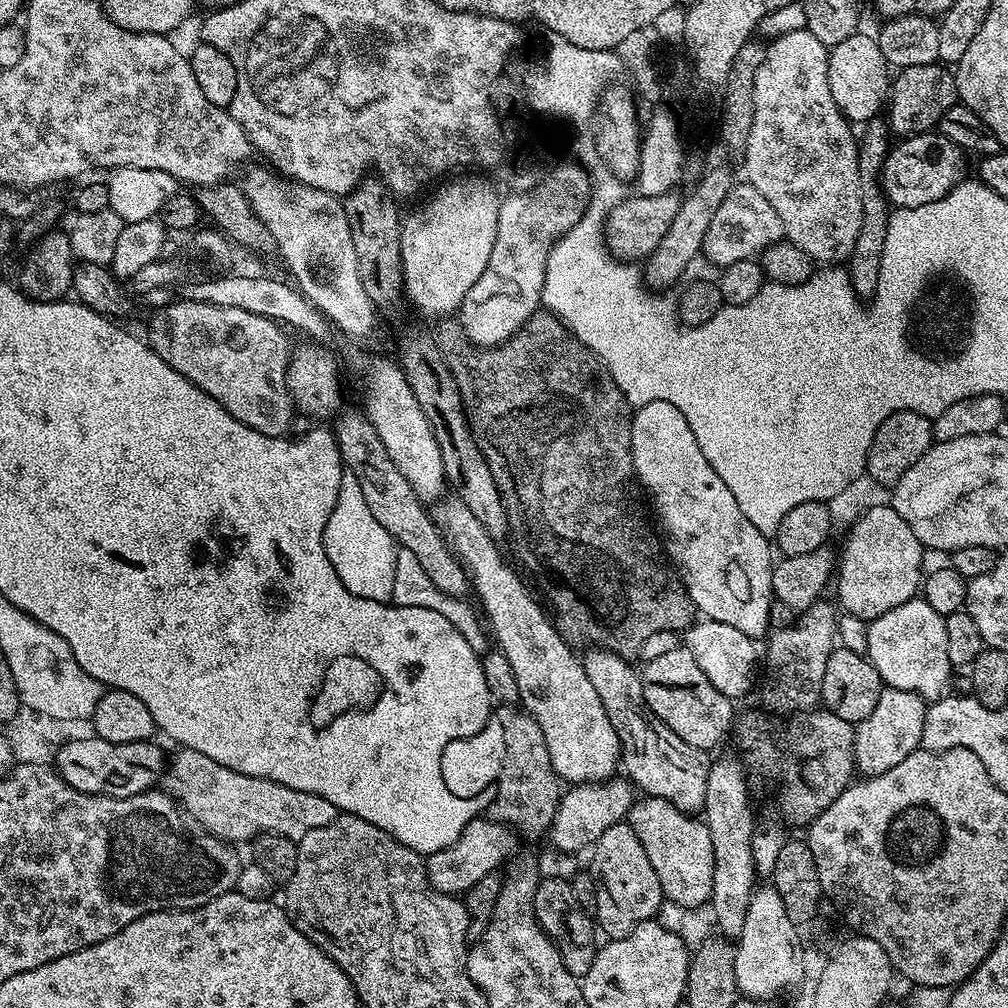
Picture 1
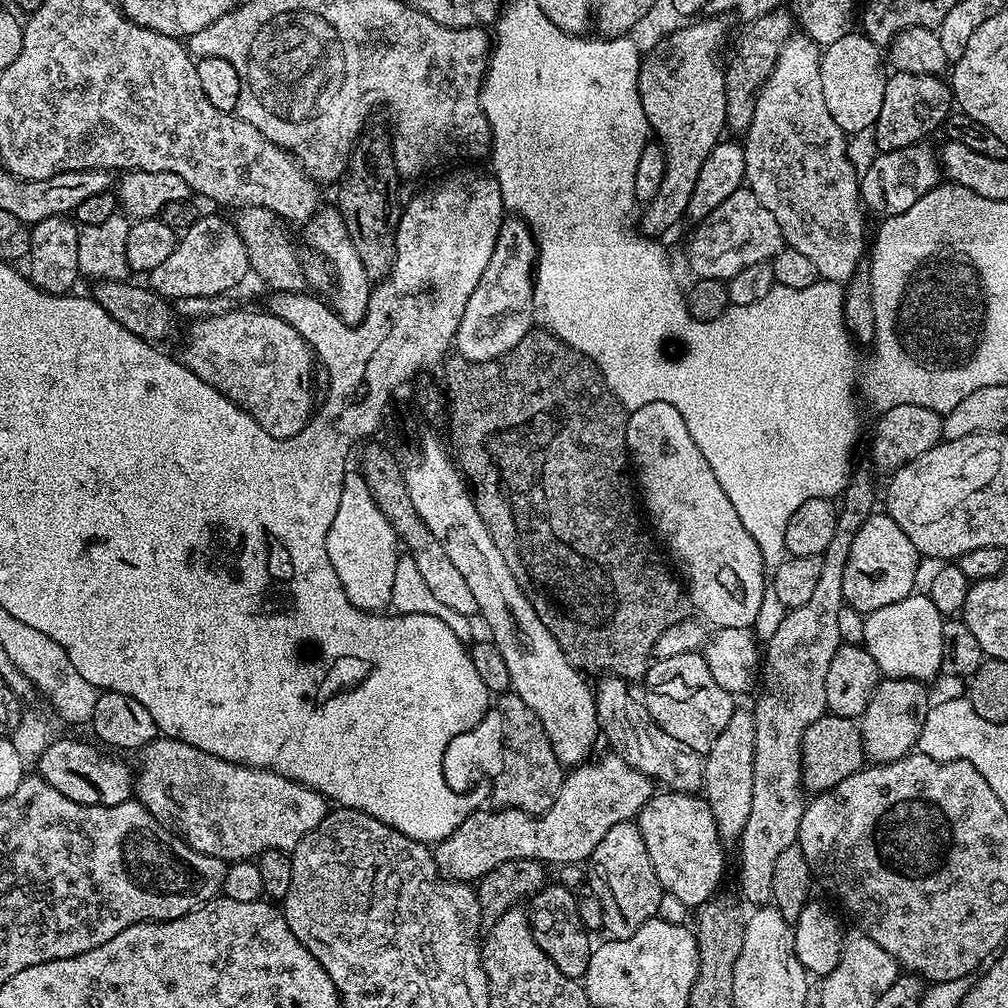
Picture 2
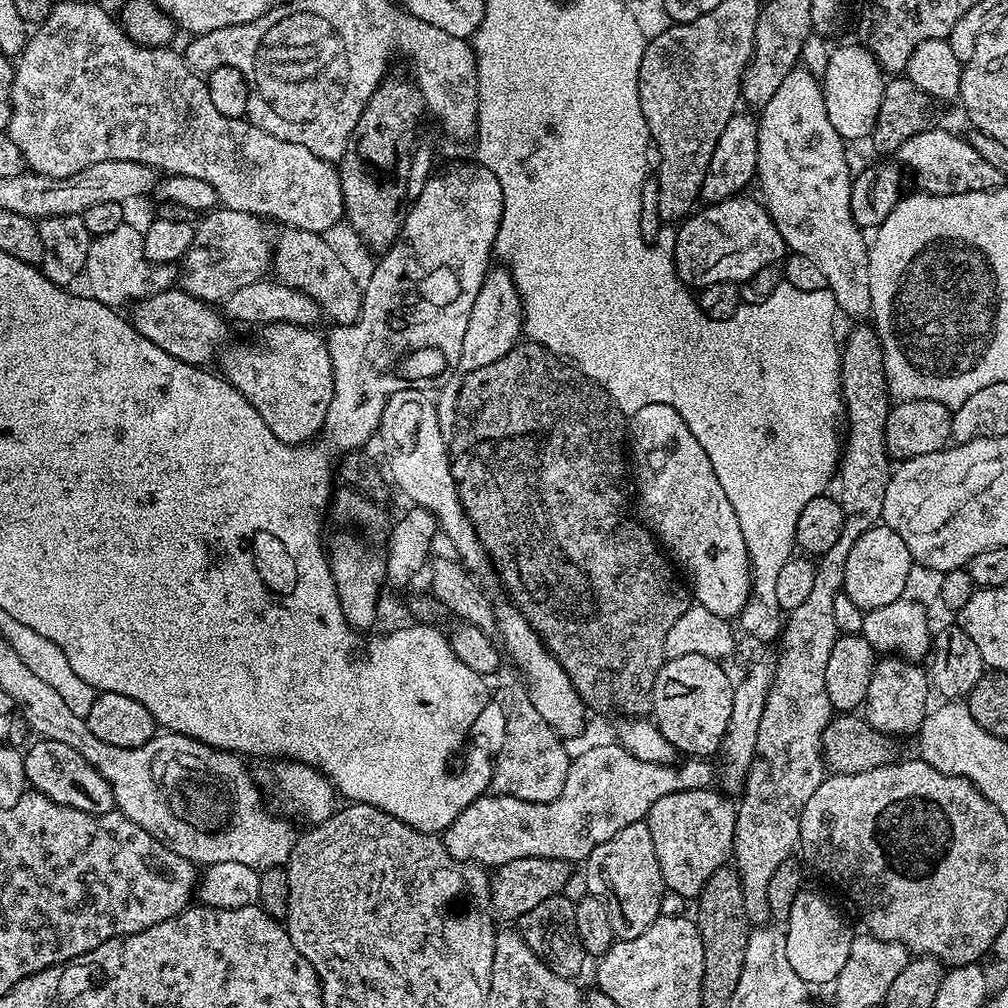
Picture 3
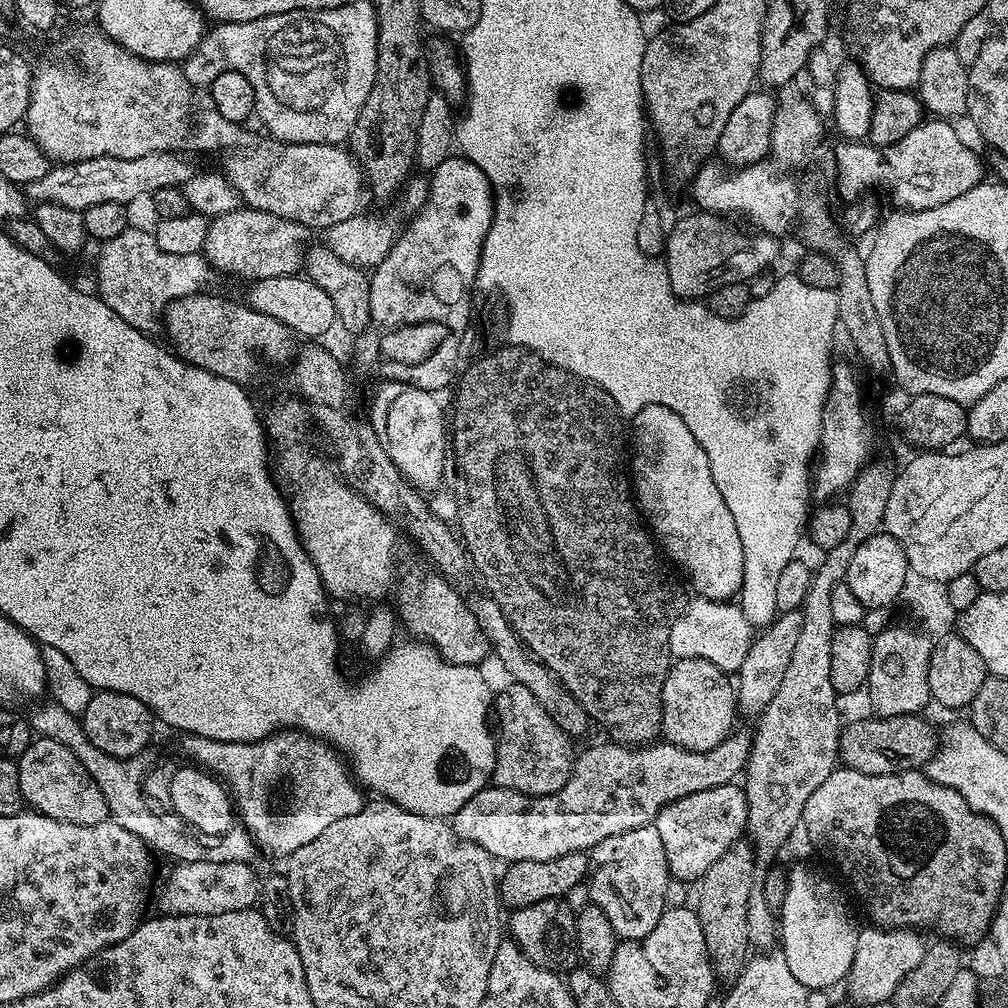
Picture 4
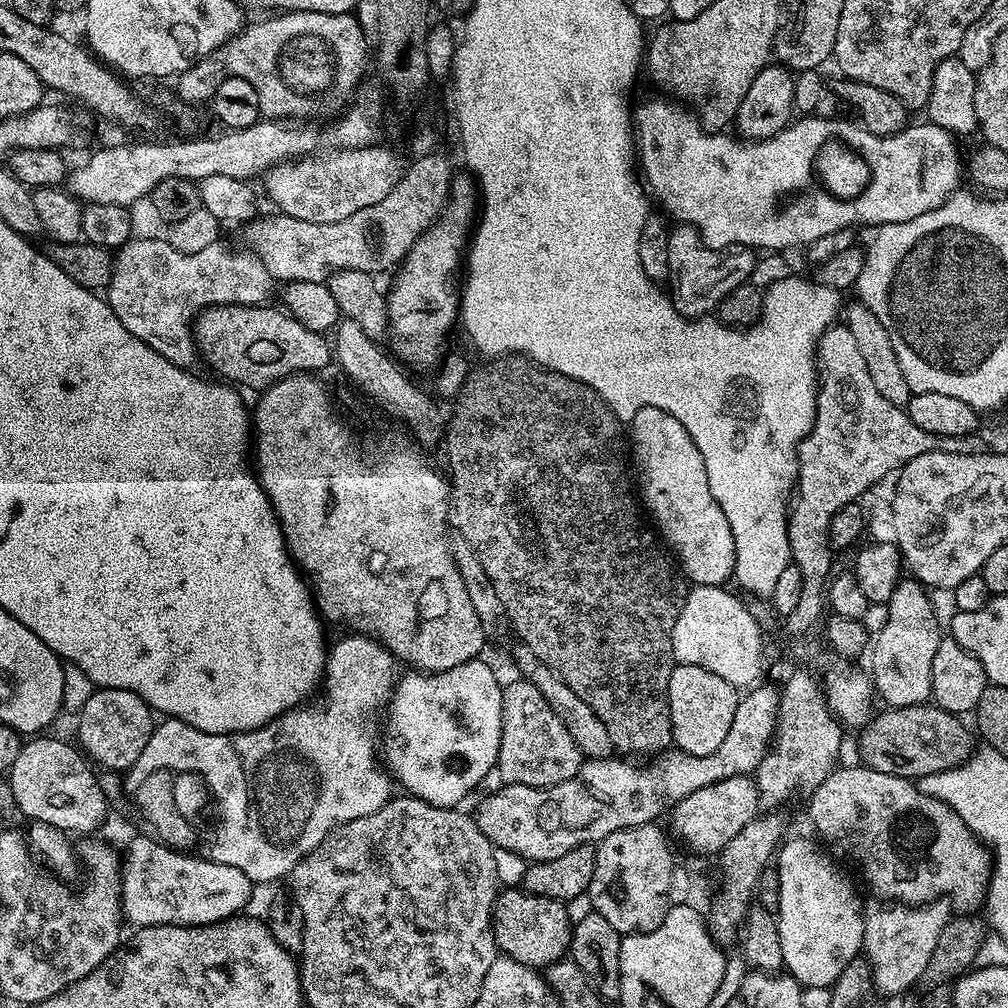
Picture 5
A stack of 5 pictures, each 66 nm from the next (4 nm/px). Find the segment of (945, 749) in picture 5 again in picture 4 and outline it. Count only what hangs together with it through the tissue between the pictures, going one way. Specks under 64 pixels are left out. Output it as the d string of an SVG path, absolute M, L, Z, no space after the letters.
M920 714L885 716L845 723L840 733L839 763L862 774L898 774L923 769L936 754L938 732Z

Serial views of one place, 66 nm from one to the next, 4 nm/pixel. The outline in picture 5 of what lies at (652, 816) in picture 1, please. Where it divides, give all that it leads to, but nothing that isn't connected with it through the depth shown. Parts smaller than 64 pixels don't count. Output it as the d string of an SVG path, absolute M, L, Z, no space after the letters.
M735 776L726 778L726 782L714 782L714 786L706 786L702 790L694 790L682 802L671 809L673 837L681 836L696 852L719 853L746 826L746 822L755 820L760 808L760 795L756 789L756 781L752 776Z

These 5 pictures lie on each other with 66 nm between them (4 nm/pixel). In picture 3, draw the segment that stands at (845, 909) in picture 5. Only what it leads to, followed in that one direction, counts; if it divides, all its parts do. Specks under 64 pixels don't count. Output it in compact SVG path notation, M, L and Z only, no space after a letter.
M802 890L798 898L794 898L794 906L790 908L790 918L786 921L786 958L790 958L790 966L794 966L794 974L802 978L810 986L816 984L831 985L842 974L842 966L846 966L846 958L850 958L853 929L848 929L844 916L820 892Z

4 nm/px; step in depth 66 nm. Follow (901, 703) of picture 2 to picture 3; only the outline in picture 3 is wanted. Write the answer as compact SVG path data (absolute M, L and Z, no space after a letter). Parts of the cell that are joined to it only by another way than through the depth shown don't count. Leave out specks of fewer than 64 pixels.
M880 658L876 661L874 678L870 678L870 690L862 705L863 719L870 727L884 736L899 738L919 733L922 722L930 711L928 692L930 693L930 676L920 669L921 665L903 658Z

